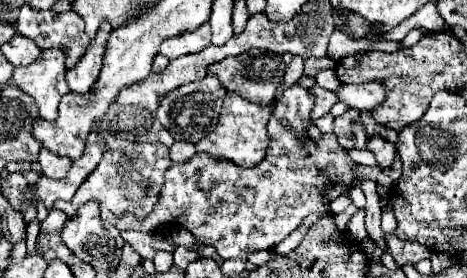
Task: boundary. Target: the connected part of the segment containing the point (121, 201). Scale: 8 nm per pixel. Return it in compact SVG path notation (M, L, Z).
M99 132L99 134L105 138L109 150L103 154L95 172L77 190L73 200L71 202L55 202L53 208L63 210L69 218L73 218L79 206L83 206L89 200L97 200L101 204L101 220L107 224L115 224L117 218L125 212L131 212L137 218L145 218L153 210L153 206L159 198L161 186L163 186L163 174L171 166L169 148L161 146L161 144L125 142L125 140L119 140L105 132Z

